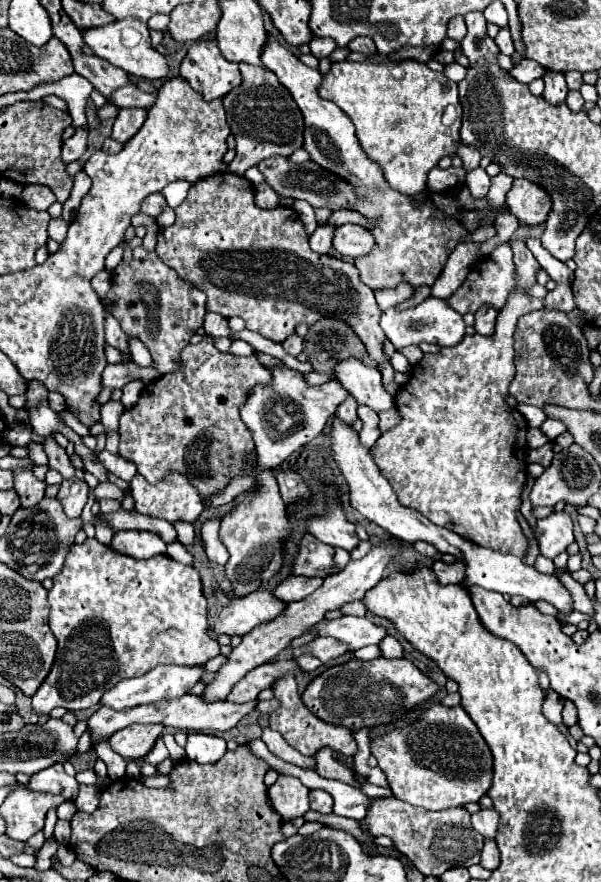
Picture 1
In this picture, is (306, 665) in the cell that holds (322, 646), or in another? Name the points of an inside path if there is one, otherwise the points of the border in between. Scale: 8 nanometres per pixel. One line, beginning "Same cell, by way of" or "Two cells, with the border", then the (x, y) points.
Two cells, with the border (295, 659), (300, 657), (302, 654), (305, 654), (306, 652), (310, 652), (319, 660), (321, 660), (321, 663), (323, 663), (324, 665)

